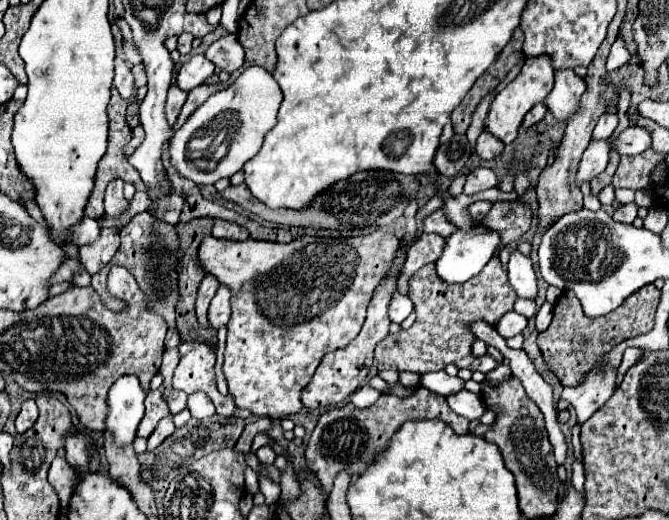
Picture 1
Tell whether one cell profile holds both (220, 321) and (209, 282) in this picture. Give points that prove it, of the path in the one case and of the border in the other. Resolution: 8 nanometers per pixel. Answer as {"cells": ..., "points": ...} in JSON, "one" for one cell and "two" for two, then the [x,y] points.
{"cells":"two","points":[[210,326],[208,322],[208,308],[211,304],[211,301],[213,300],[213,297],[216,295],[216,292],[219,290],[220,285]]}

